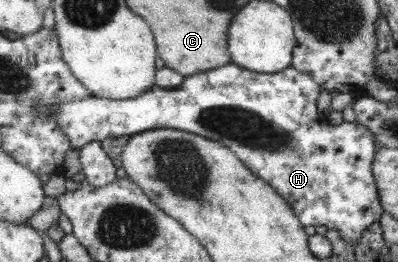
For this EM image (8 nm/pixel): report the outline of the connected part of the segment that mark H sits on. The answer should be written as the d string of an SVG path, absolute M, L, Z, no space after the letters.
M225 65L217 71L207 71L184 77L179 87L162 88L156 83L140 96L131 99L109 99L95 96L54 105L50 115L57 127L78 149L91 142L107 138L133 136L155 129L177 129L207 137L232 148L254 174L267 180L285 198L305 225L325 225L336 229L345 243L354 243L362 233L382 217L382 207L372 174L376 139L365 125L343 122L331 125L317 109L321 86L305 72L289 67L268 74L251 71L240 65Z

